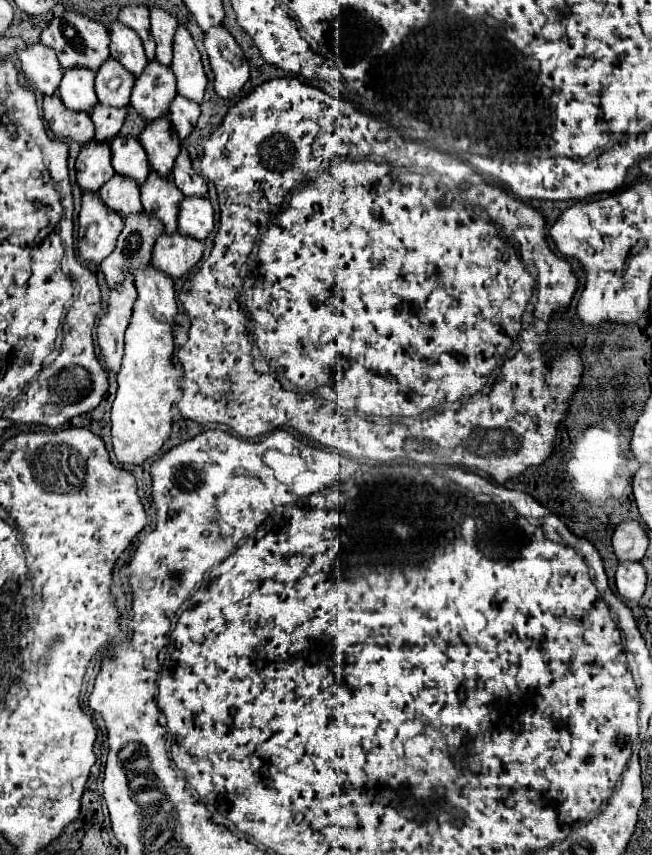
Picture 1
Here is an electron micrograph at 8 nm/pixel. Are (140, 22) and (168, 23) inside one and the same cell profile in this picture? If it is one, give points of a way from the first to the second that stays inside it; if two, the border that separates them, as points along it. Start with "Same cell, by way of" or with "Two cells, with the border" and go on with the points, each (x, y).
Two cells, with the border (150, 7), (149, 11), (151, 33), (153, 39), (155, 40), (156, 59)

